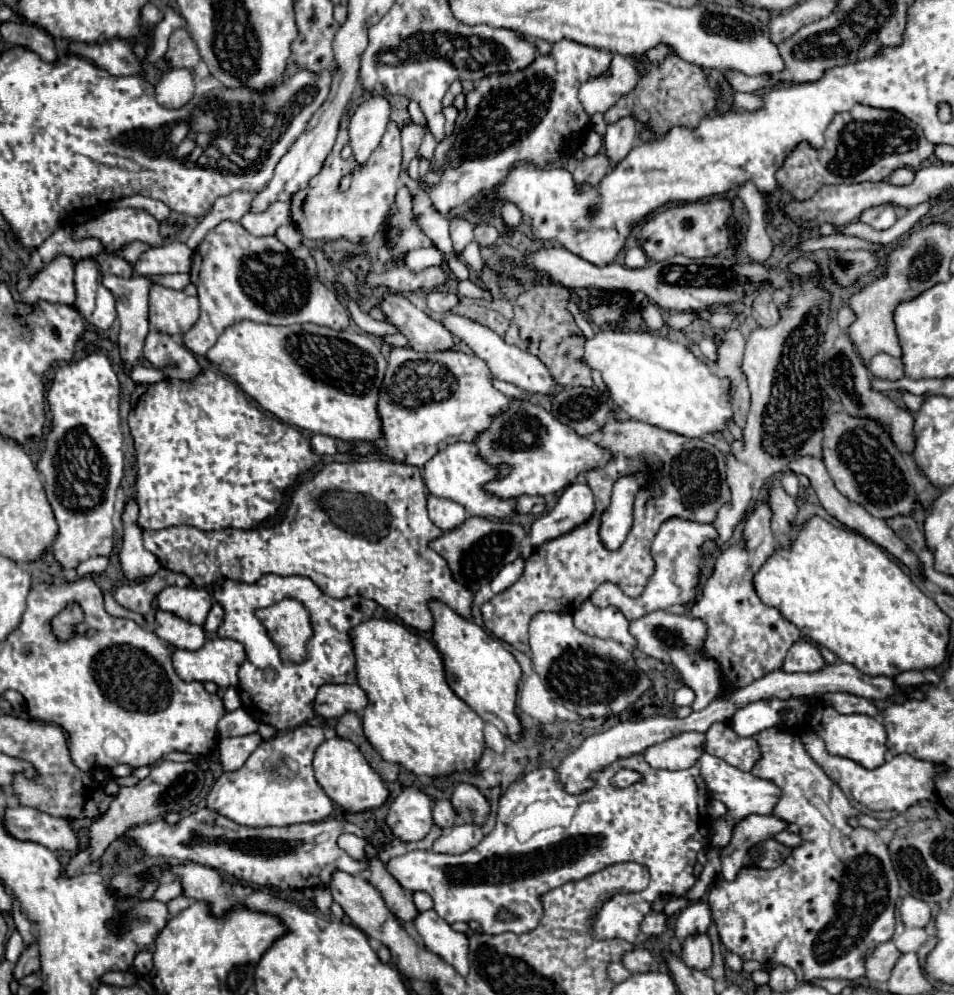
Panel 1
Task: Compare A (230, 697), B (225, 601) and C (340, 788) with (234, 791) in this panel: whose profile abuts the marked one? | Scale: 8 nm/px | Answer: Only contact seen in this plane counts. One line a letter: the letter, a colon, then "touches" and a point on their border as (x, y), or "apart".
A: apart
B: touches (293, 727)
C: touches (315, 776)

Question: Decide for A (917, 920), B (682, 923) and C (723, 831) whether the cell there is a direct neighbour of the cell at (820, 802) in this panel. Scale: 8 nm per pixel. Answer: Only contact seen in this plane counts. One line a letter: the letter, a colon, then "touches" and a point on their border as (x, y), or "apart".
A: touches (897, 906)
B: touches (710, 908)
C: touches (773, 783)

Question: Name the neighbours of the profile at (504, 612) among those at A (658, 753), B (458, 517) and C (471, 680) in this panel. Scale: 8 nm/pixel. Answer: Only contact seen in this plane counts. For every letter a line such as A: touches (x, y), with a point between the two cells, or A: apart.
A: apart
B: apart
C: touches (491, 634)

